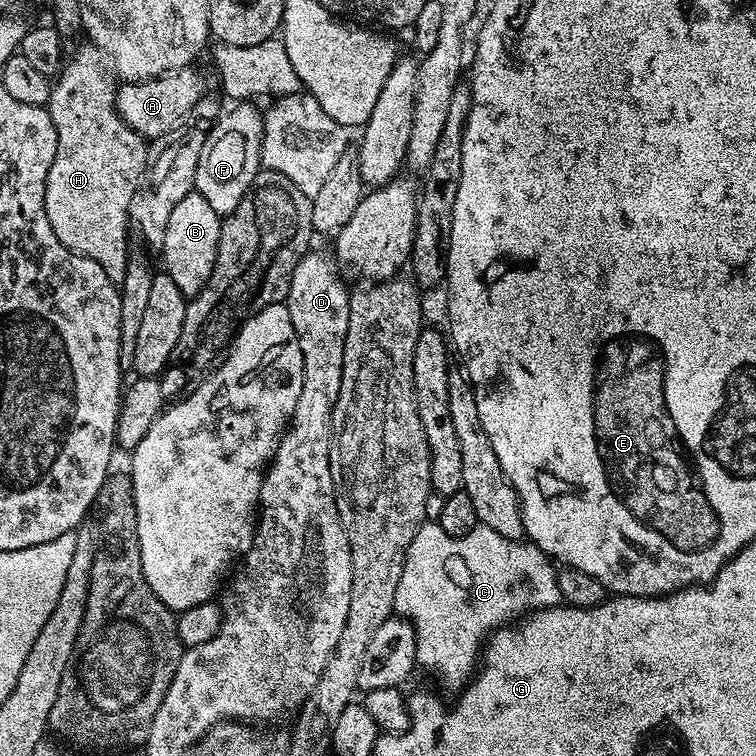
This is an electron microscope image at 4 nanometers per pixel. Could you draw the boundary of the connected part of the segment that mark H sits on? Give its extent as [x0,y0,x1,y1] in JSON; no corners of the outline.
[46,42,142,286]

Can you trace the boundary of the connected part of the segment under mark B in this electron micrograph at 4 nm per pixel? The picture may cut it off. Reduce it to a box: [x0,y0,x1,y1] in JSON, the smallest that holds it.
[162,191,222,298]

